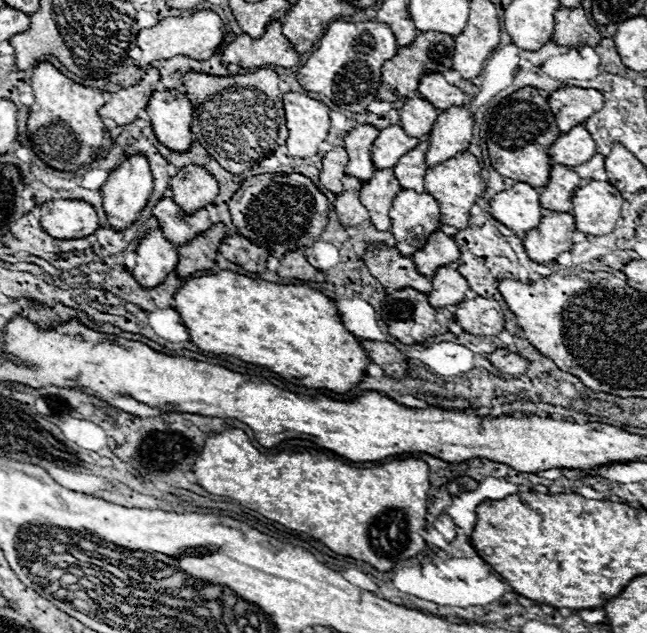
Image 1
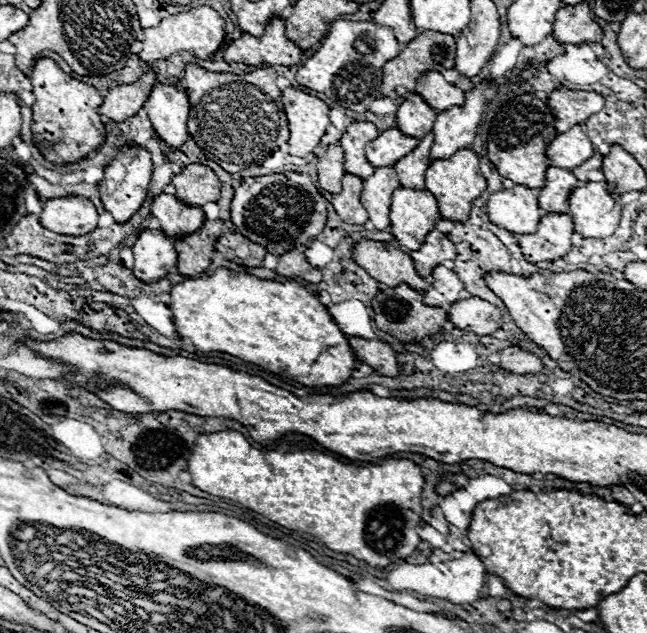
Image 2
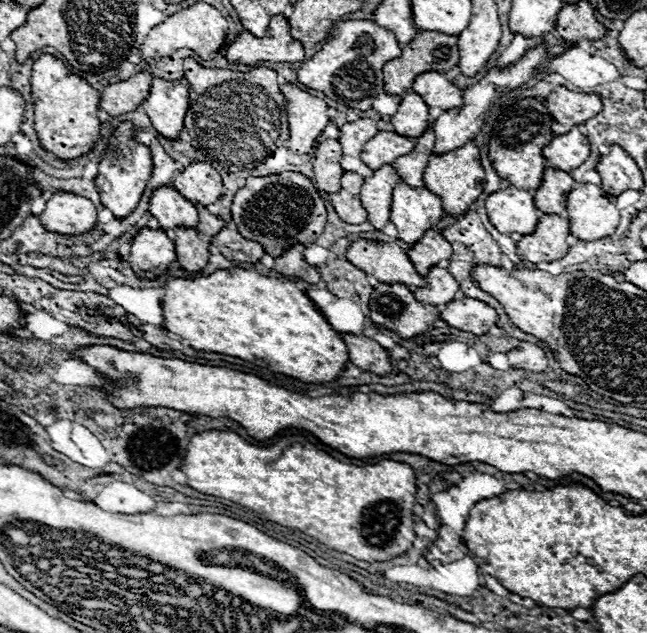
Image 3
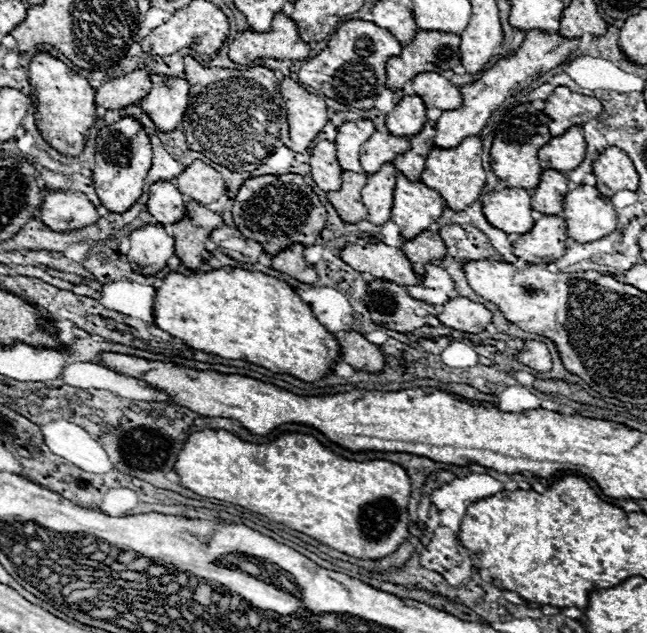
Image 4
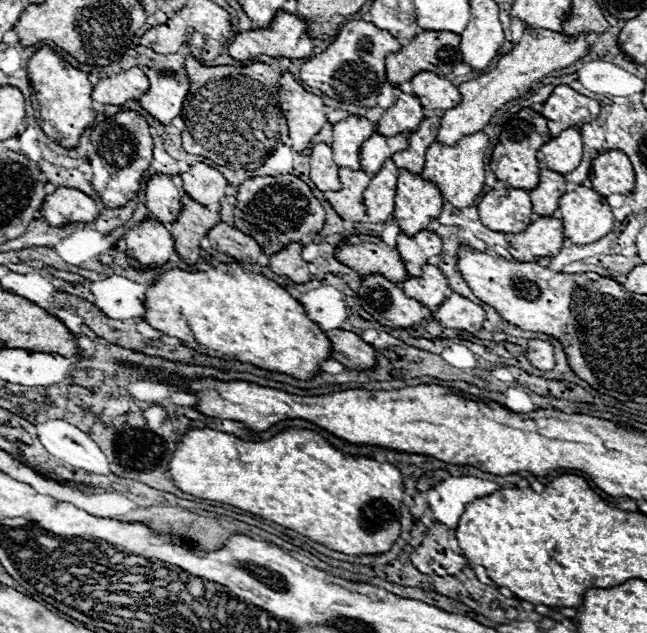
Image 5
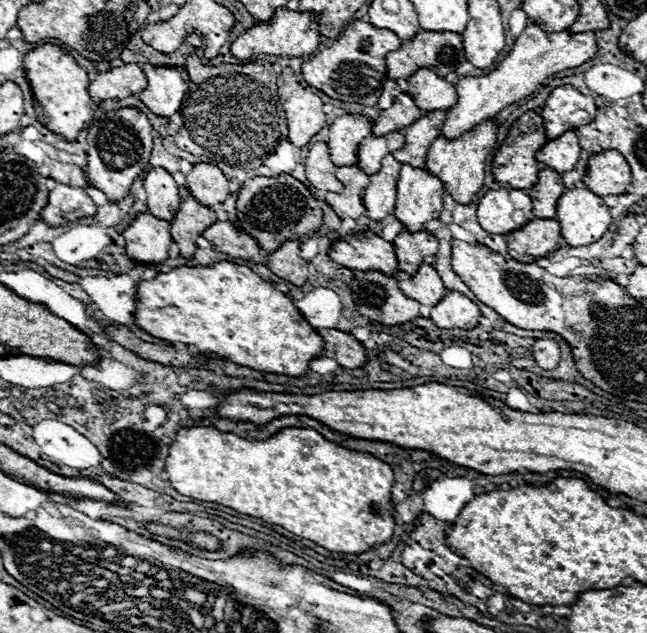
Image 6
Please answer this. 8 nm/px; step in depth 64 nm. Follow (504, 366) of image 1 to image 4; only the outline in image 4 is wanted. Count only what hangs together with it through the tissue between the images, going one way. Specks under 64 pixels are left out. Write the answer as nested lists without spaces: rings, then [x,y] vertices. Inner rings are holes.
[[[526,340],[524,342],[524,350],[518,352],[518,360],[538,372],[548,372],[552,370],[552,358],[550,358],[550,350],[544,342],[536,342],[536,340]]]

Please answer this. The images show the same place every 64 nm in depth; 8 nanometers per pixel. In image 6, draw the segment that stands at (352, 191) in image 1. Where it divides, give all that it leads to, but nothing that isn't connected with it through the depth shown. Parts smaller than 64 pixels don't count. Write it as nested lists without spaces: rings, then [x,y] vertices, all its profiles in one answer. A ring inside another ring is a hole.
[[[340,166],[336,176],[344,184],[344,190],[342,194],[326,194],[326,204],[338,214],[338,218],[358,220],[366,214],[362,198],[368,188],[368,176],[358,166]]]

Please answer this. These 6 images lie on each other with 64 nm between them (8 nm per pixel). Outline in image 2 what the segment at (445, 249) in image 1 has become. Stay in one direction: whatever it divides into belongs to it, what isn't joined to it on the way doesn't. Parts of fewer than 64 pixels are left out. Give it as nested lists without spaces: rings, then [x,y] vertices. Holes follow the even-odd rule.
[[[432,230],[426,236],[420,250],[410,252],[410,258],[414,260],[414,266],[420,272],[420,276],[430,276],[430,272],[438,264],[442,264],[444,260],[454,260],[454,256],[456,256],[454,244],[446,238],[446,234],[438,230]]]

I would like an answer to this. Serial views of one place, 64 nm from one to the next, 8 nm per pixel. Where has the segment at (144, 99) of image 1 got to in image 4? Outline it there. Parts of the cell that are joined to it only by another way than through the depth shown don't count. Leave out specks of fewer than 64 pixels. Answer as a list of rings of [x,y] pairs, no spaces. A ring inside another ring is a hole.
[[[134,70],[122,78],[114,78],[96,88],[96,104],[106,110],[120,110],[140,102],[150,92],[150,74],[146,70]]]

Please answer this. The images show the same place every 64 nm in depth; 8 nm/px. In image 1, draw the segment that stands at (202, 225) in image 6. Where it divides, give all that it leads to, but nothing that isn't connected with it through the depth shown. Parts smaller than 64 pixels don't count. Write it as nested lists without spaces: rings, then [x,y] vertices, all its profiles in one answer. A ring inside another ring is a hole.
[[[222,222],[212,224],[206,232],[200,232],[188,244],[178,246],[178,266],[176,274],[188,278],[194,272],[210,270],[214,266],[214,256],[218,254],[220,242],[226,238],[226,226]]]

